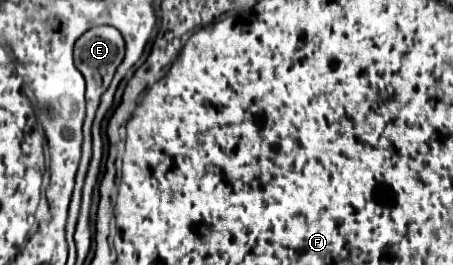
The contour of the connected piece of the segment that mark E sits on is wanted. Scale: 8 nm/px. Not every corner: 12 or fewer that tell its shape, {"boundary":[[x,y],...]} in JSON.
{"boundary":[[95,26],[75,44],[75,66],[87,82],[91,128],[101,96],[125,58],[113,26]]}

